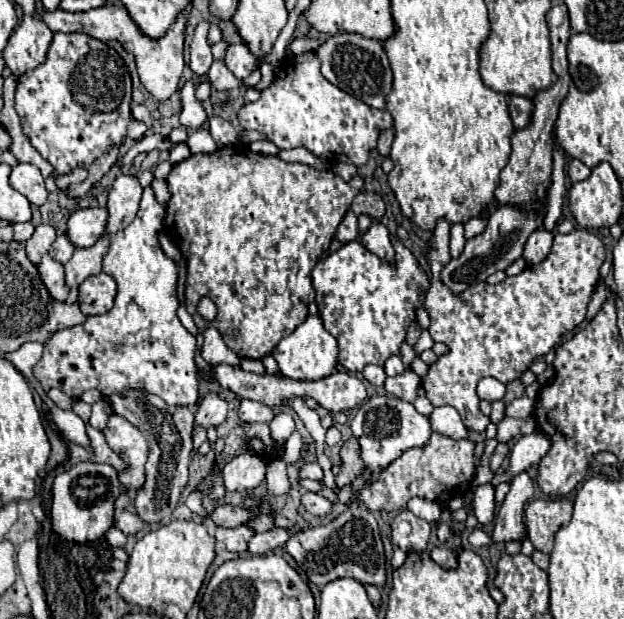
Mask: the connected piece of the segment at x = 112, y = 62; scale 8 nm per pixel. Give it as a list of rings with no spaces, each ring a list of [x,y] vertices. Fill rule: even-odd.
[[[56,32],[48,50],[48,58],[38,68],[26,72],[18,80],[16,112],[22,120],[24,134],[30,144],[54,166],[56,176],[70,174],[74,168],[88,168],[98,156],[110,148],[120,146],[126,138],[126,126],[132,120],[132,78],[120,58],[120,54],[106,42],[100,42],[88,34],[62,34]]]

